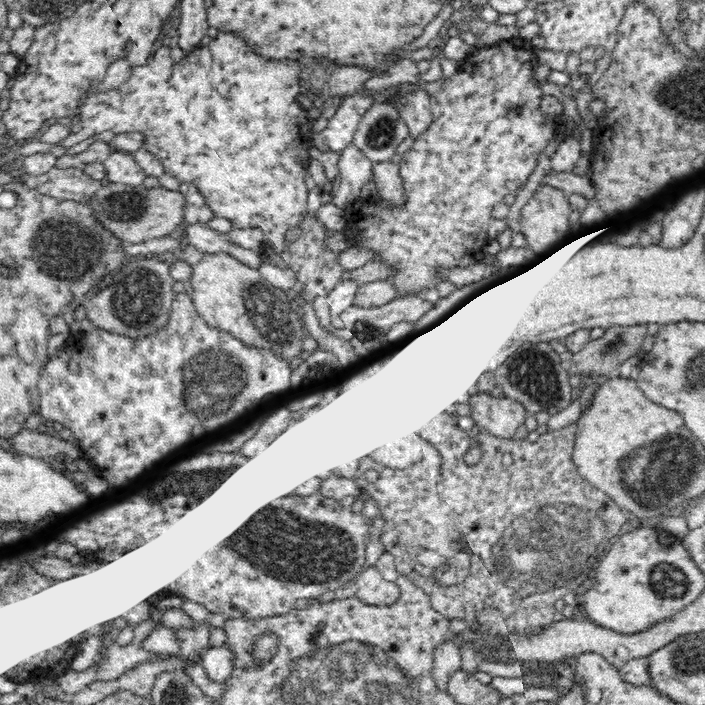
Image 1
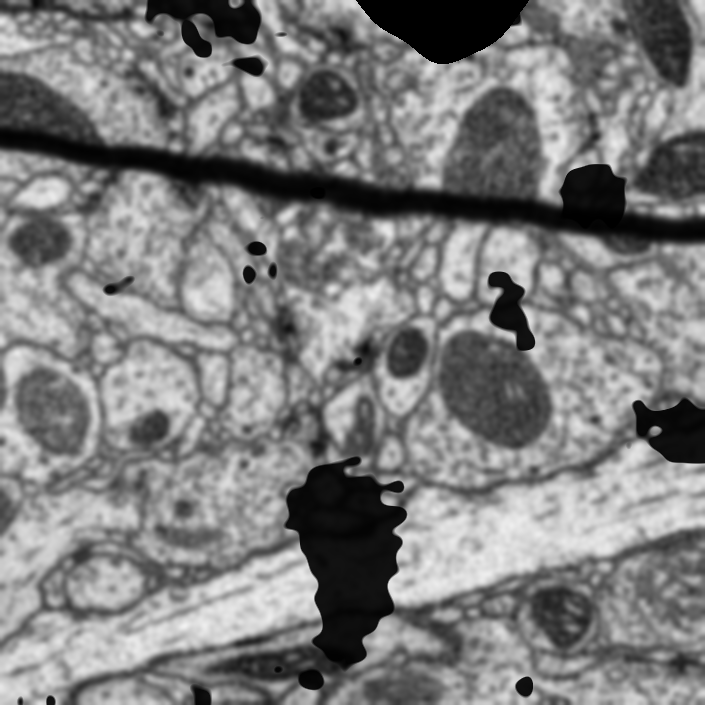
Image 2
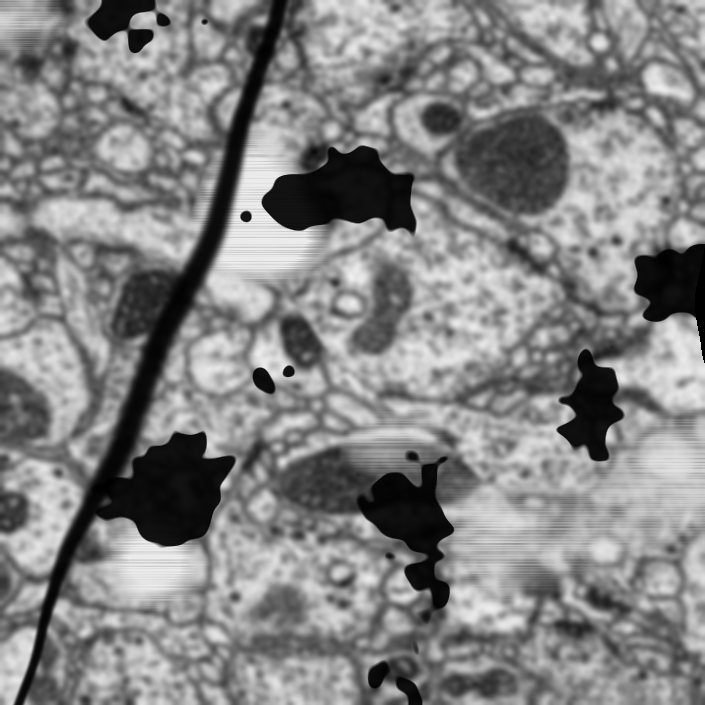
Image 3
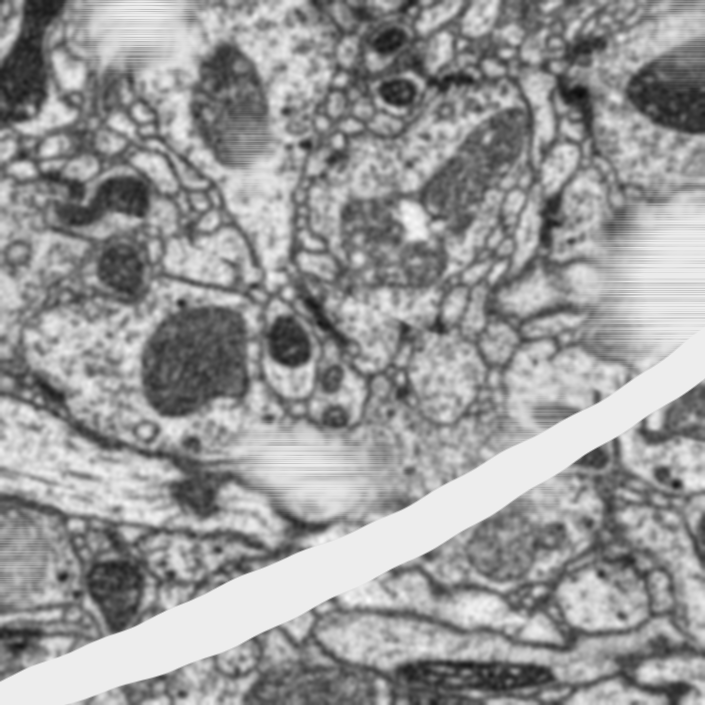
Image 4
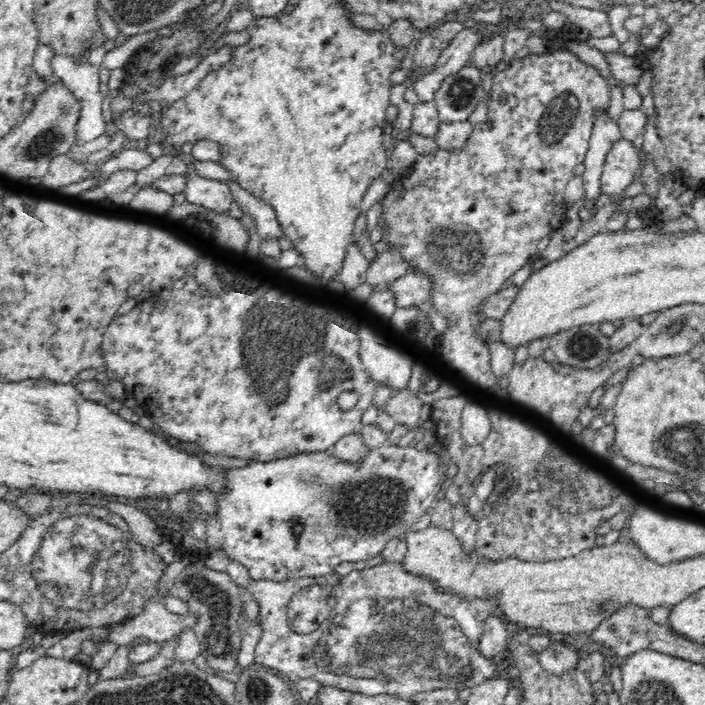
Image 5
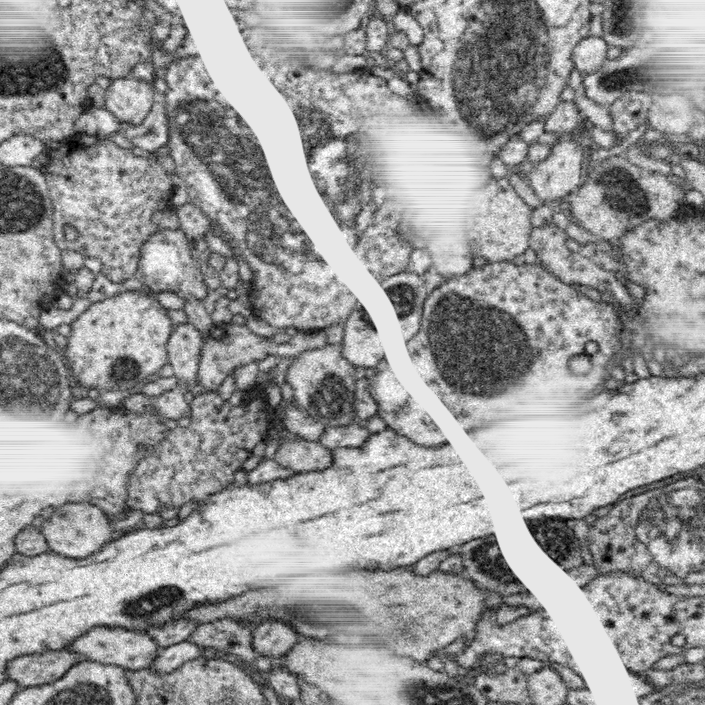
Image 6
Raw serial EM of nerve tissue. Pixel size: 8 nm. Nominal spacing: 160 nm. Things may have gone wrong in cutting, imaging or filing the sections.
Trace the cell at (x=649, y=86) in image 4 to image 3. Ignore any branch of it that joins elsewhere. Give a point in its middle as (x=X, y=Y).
(x=31, y=109)

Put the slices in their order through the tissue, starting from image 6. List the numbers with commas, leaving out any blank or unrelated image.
6, 2, 4, 5, 1, 3

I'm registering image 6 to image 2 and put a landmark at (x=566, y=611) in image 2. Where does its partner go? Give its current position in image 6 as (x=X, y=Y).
(x=555, y=547)

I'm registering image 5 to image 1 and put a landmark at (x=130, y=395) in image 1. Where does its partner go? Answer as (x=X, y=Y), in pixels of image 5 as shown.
(x=195, y=339)

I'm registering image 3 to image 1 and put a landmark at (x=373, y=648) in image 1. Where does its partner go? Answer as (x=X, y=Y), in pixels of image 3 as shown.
(x=266, y=578)

